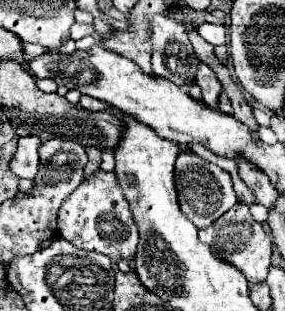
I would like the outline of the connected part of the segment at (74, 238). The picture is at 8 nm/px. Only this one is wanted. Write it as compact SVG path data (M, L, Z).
M99 169L63 201L59 209L59 235L75 247L103 253L113 262L117 263L121 256L130 261L139 241L139 233L133 223L129 203L125 201L113 173L103 173Z

